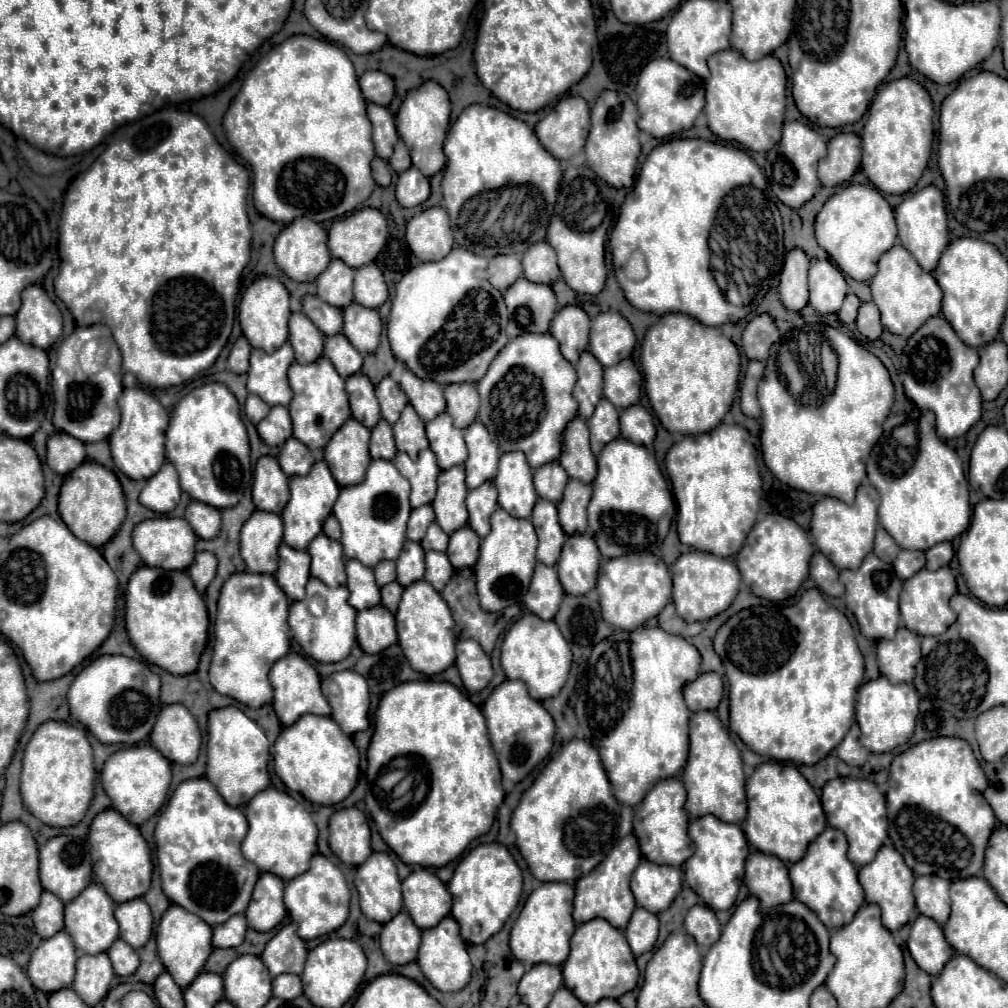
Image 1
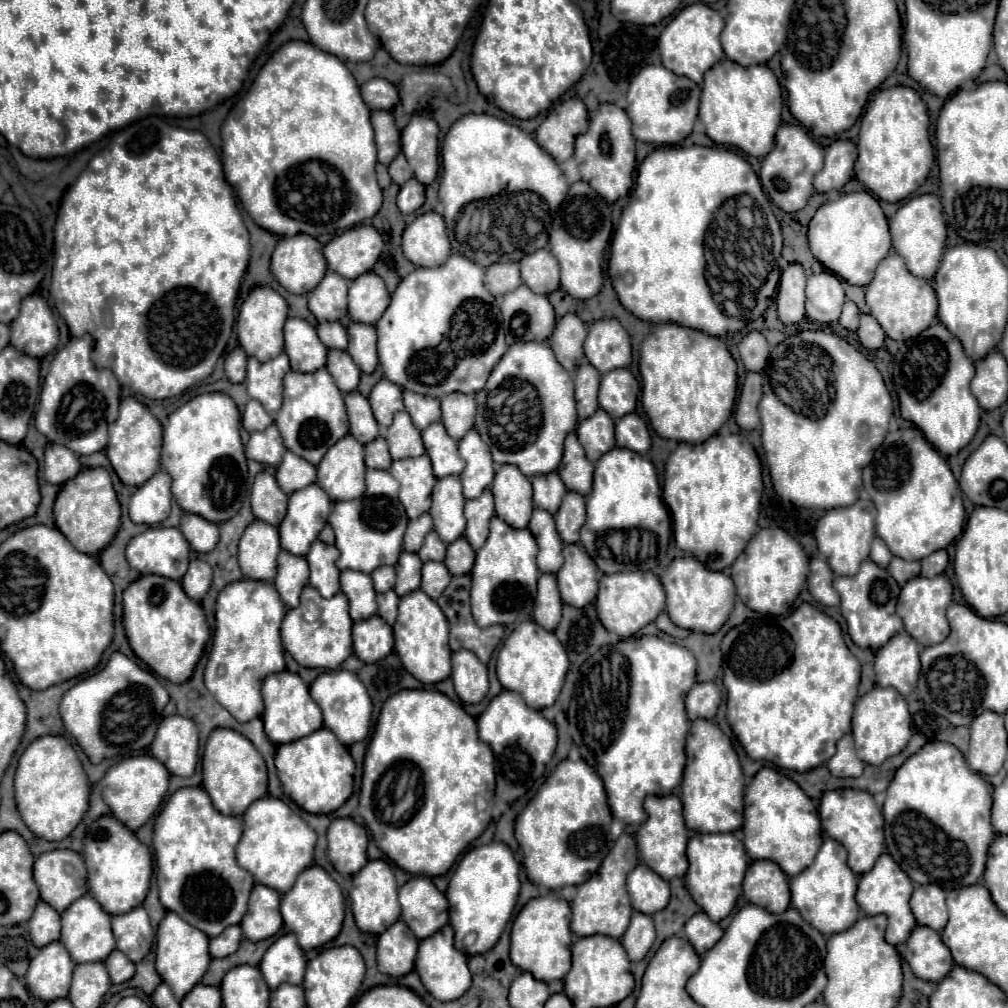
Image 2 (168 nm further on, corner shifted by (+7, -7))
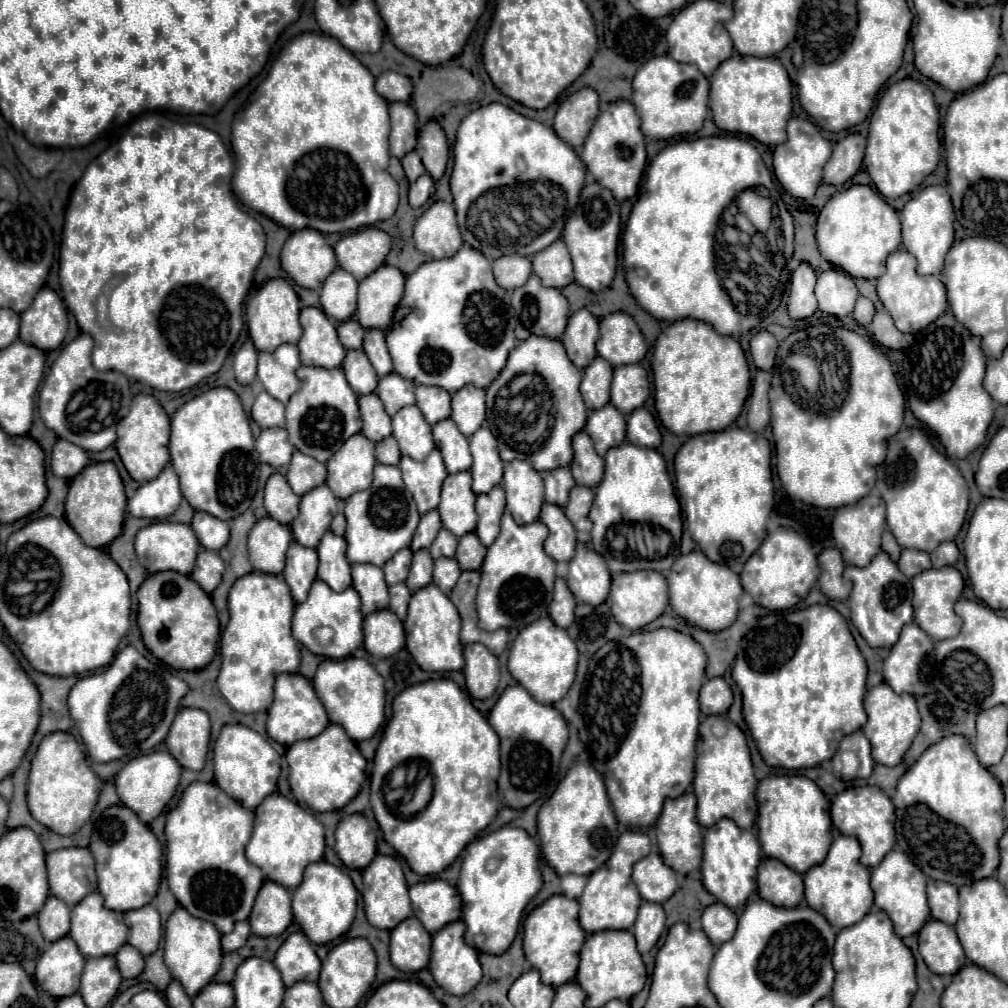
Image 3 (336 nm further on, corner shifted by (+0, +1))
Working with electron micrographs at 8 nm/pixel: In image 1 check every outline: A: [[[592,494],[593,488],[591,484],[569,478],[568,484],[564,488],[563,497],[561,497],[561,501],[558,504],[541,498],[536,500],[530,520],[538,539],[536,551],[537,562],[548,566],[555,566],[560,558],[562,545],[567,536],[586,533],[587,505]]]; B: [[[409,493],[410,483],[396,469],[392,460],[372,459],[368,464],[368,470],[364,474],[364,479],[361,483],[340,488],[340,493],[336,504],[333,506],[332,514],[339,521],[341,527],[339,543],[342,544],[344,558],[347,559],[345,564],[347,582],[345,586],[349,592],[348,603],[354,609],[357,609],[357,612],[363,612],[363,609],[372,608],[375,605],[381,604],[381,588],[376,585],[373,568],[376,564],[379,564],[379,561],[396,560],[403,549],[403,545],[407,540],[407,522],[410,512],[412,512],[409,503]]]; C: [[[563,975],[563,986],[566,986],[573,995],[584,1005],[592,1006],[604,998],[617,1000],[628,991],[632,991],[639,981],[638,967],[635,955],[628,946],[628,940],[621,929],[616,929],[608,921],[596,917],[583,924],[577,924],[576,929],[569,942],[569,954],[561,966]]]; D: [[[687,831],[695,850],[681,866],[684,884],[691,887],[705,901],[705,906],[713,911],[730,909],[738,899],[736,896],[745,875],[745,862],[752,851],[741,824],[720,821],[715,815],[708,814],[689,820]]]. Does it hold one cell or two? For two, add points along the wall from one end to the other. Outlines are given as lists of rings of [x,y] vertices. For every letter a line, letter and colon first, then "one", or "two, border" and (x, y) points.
A: two, border (557, 504), (557, 519), (560, 527), (567, 535)
B: two, border (347, 559), (356, 559), (361, 564), (366, 564), (372, 568)
C: one
D: one

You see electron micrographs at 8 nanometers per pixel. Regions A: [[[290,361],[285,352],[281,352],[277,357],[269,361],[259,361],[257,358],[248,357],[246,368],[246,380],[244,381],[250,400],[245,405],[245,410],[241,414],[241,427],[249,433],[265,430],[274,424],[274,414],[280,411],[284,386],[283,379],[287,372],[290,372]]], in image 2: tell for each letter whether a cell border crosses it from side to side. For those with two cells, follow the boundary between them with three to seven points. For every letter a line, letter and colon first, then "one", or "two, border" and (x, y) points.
A: two, border (250, 399), (254, 398), (267, 411), (273, 414)

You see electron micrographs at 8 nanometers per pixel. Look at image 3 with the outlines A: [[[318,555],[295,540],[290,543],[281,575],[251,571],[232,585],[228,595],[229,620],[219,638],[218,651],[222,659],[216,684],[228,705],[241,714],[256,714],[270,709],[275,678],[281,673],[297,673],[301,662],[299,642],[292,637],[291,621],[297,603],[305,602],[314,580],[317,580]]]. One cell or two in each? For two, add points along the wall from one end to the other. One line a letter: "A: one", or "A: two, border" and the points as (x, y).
A: two, border (282, 574), (282, 579), (288, 586), (295, 604)

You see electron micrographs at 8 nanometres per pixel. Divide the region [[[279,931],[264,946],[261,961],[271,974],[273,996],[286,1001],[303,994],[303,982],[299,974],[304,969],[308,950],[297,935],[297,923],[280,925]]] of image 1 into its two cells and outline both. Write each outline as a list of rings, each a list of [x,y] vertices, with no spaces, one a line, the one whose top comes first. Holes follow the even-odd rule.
[[[297,923],[280,925],[279,931],[264,946],[261,961],[267,966],[271,978],[284,973],[301,974],[308,950],[306,943],[297,935]]]
[[[284,973],[271,978],[273,996],[284,998],[286,1001],[303,994],[303,982],[299,974]]]

